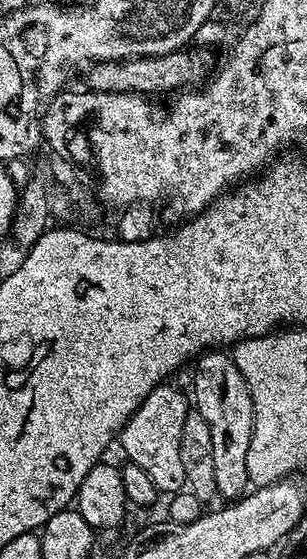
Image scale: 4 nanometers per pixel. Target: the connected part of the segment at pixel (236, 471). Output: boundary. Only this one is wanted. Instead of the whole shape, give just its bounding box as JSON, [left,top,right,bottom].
[192,351,254,499]

